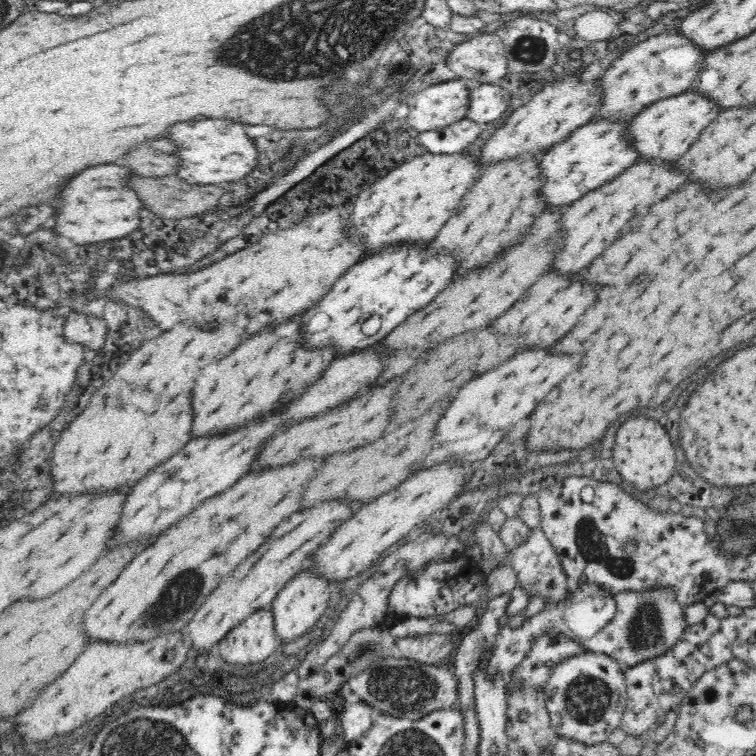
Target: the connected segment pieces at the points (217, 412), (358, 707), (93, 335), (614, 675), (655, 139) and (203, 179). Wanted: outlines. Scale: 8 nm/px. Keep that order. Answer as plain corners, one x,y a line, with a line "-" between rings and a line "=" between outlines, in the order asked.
290,320
242,340
230,356
224,356
218,364
204,366
192,392
192,436
196,438
210,432
226,432
262,418
268,412
278,410
282,404
298,398
306,386
320,378
320,374
330,366
336,352
336,348
308,350
304,348
302,338
302,324
298,320
=
366,701
358,703
339,702
340,731
345,743
357,741
372,726
375,710
=
84,310
70,311
68,320
64,324
64,338
68,342
84,344
92,350
98,350
104,346
107,332
107,324
102,317
88,315
=
591,651
559,662
544,688
545,705
556,736
587,745
608,741
613,729
621,726
627,705
627,684
623,665
610,656
=
688,90
686,93
669,96
644,107
628,122
628,143
638,151
639,159
674,162
688,152
692,142
721,112
722,108
716,108
716,102
702,93
=
188,120
174,124
168,132
168,138
176,144
176,154
182,160
178,176
188,184
214,185
244,178
258,160
258,150
244,128
246,126
234,124
230,120

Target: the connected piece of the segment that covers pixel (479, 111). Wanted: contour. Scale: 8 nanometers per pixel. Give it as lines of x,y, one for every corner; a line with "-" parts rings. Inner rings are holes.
480,84
469,90
468,110
465,118
480,124
498,120
510,106
510,94
495,84

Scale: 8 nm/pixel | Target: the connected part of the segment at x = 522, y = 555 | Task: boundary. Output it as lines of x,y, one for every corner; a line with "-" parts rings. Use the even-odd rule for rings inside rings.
532,528
528,540
511,554
510,566
518,576
518,586
528,590
532,597
542,597
545,603
559,603
569,592
566,572
559,561
556,549
549,544
541,528

